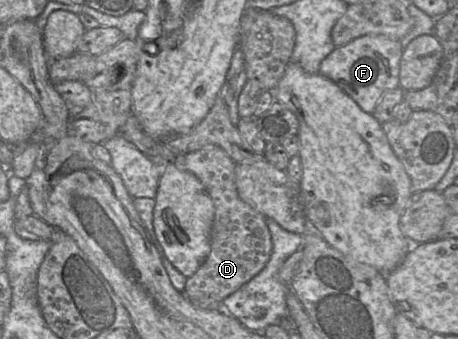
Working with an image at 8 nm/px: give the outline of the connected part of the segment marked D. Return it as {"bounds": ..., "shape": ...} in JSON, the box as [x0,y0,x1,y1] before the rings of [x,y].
{"bounds":[173,144,273,302],"shape":[[[208,144],[199,150],[176,156],[173,164],[201,181],[215,207],[210,254],[198,270],[187,278],[184,293],[190,297],[206,295],[221,302],[267,265],[273,244],[266,217],[239,197],[235,182],[236,162],[221,147]]]}

